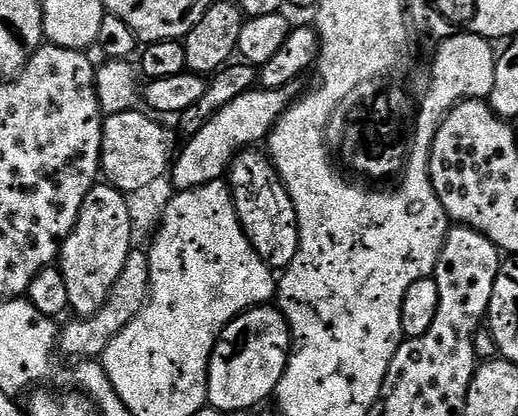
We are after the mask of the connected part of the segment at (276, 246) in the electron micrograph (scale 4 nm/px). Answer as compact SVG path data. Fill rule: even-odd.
M247 148L235 155L229 171L231 195L237 208L239 222L245 236L259 253L264 267L276 272L286 270L297 256L299 247L299 221L293 200L277 172L274 162L262 149ZM272 266L272 267L271 267Z

